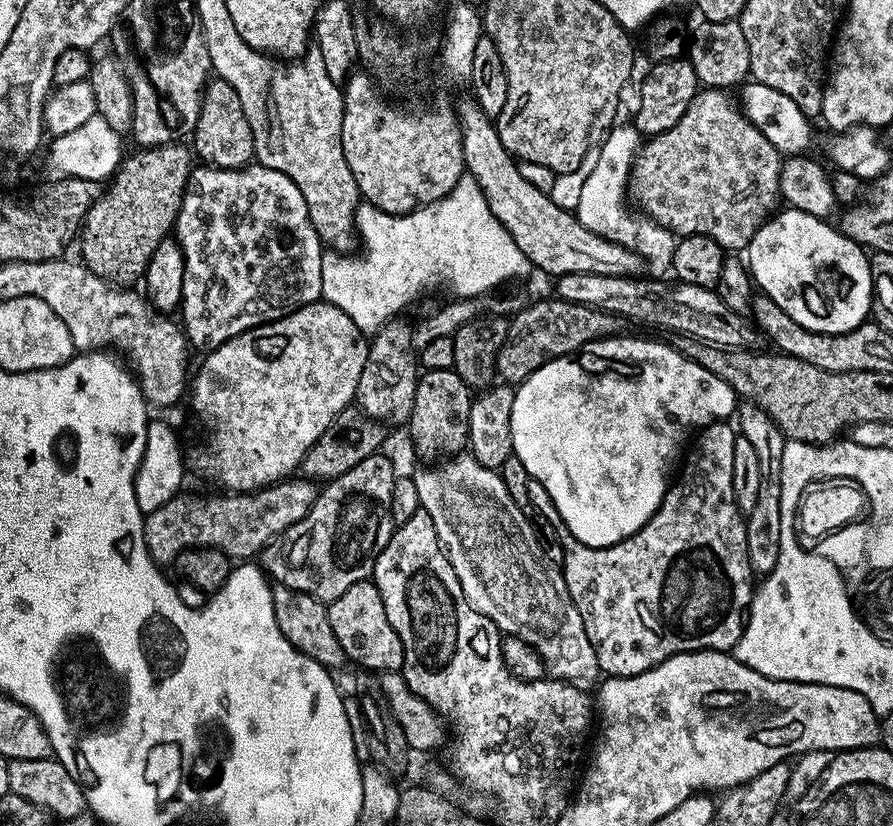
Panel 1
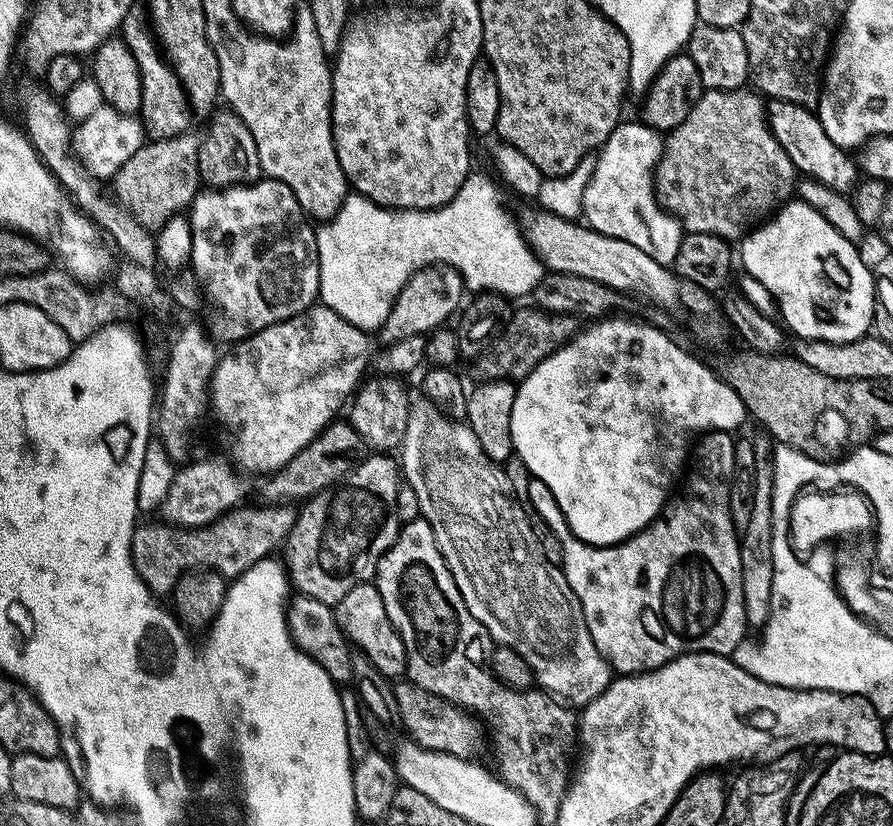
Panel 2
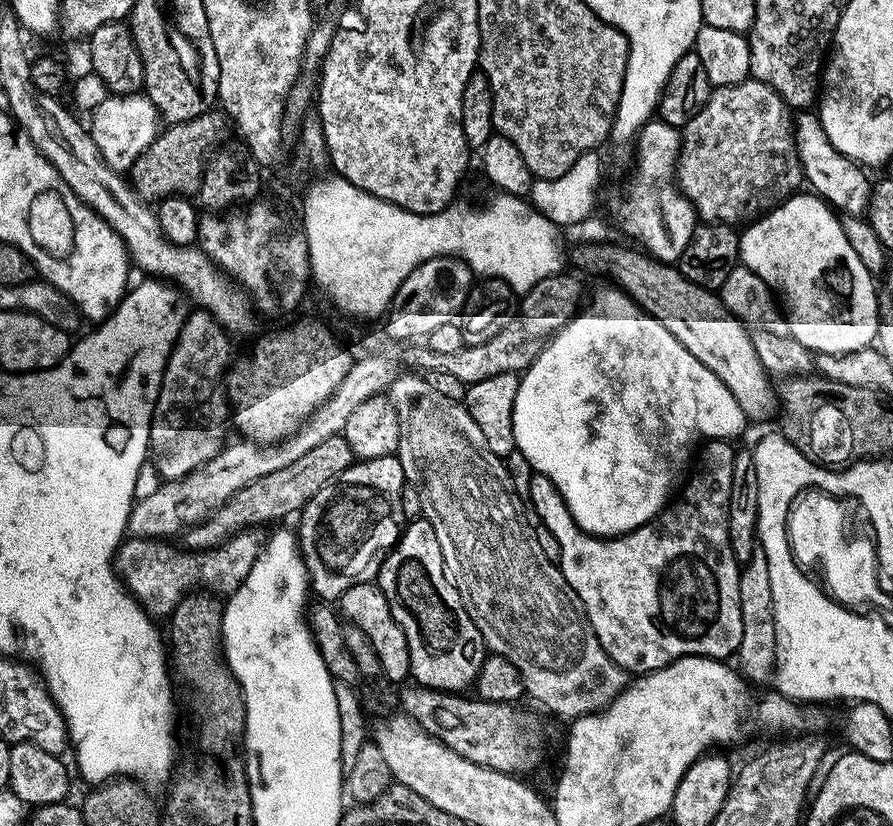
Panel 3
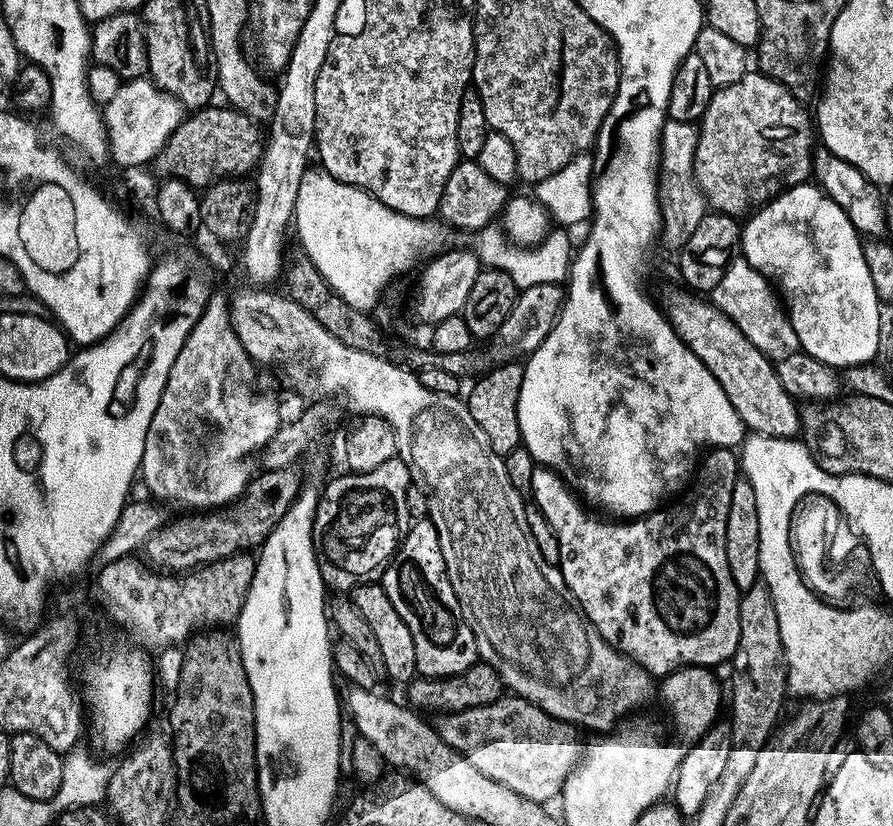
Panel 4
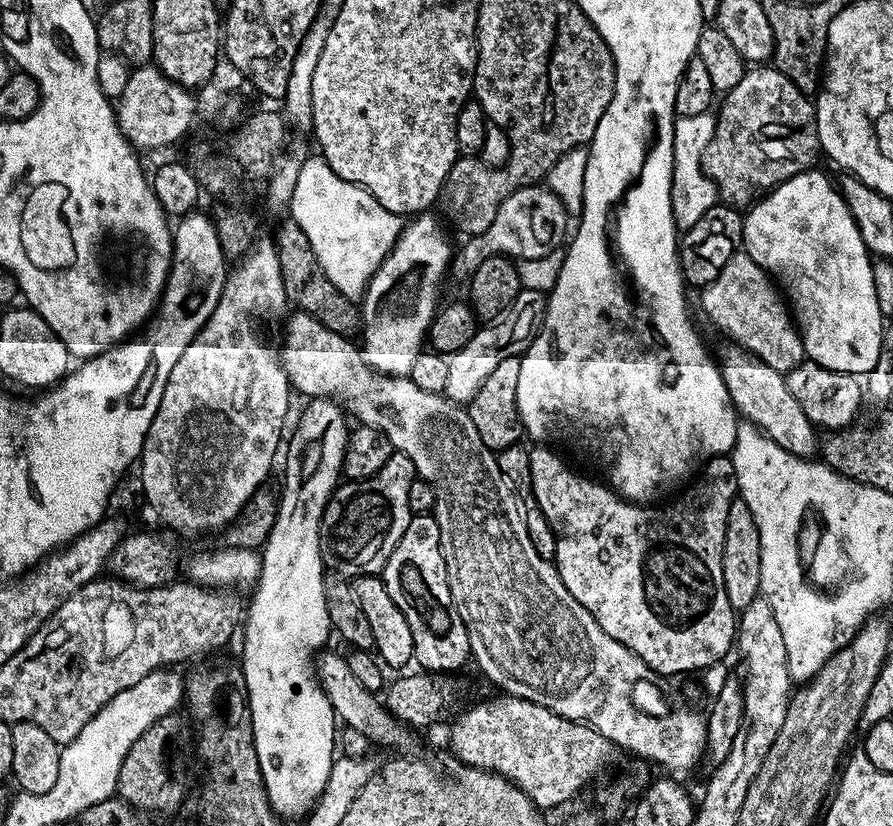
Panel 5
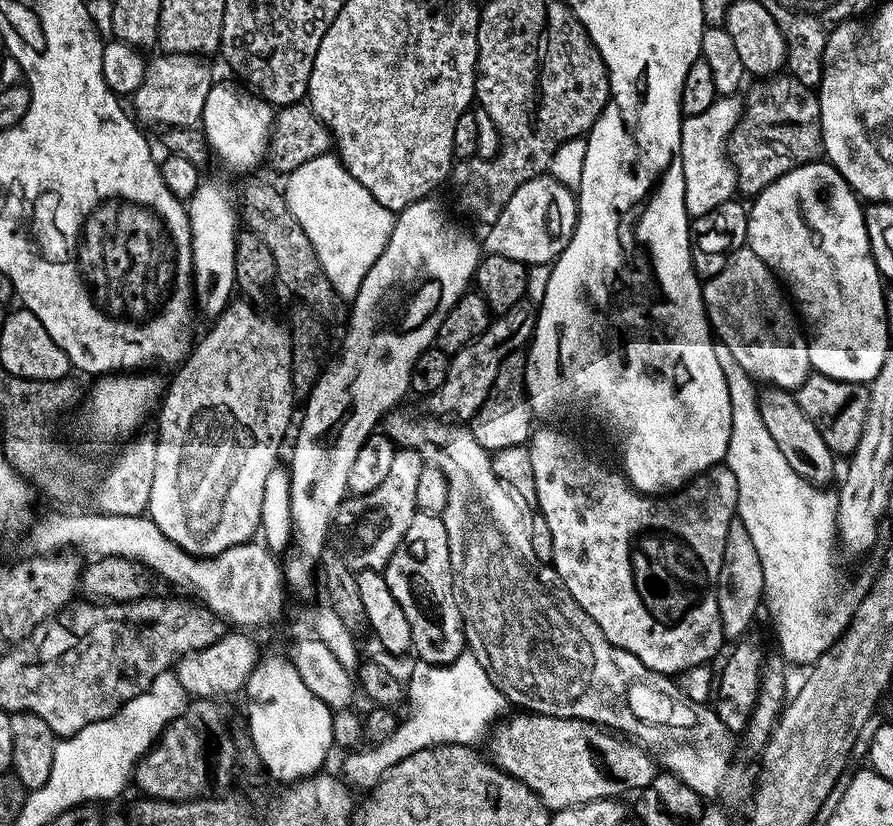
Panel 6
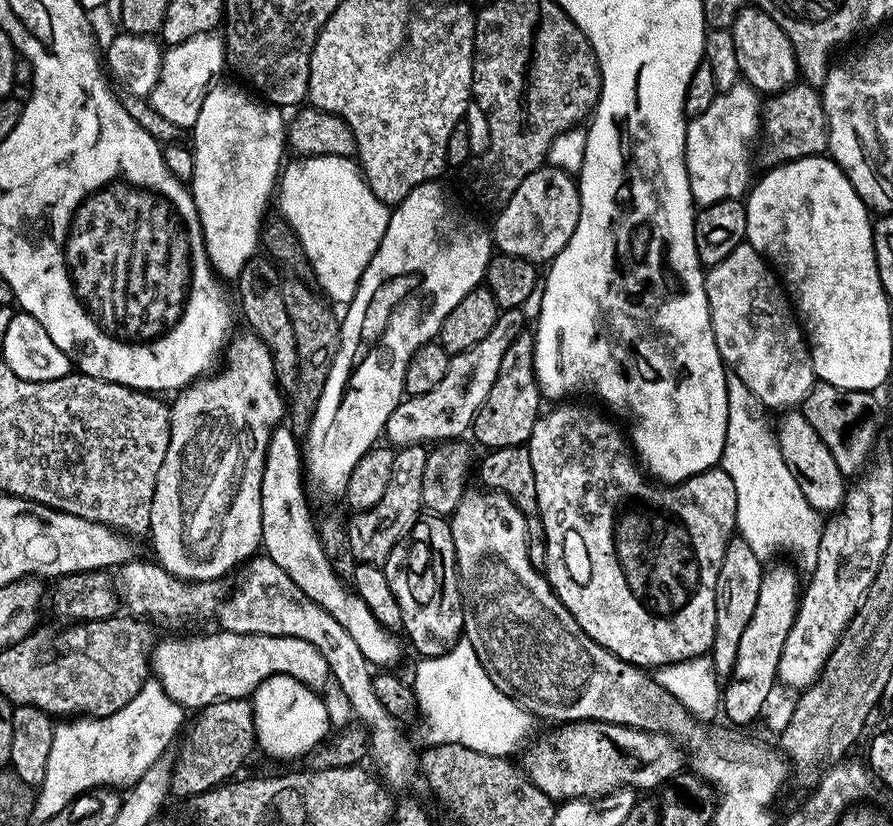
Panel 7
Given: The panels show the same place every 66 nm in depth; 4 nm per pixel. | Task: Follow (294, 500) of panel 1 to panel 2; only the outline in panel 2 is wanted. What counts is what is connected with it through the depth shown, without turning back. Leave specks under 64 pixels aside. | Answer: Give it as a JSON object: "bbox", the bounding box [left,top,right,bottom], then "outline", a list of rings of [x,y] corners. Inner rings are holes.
{"bbox":[132,503,297,594],"outline":[[[261,503],[260,508],[244,507],[233,507],[231,511],[204,527],[177,527],[167,522],[141,523],[137,526],[132,535],[132,561],[136,563],[136,569],[140,571],[140,577],[144,579],[148,589],[157,594],[171,593],[176,583],[193,570],[211,570],[219,572],[225,578],[235,578],[250,570],[250,566],[254,566],[258,561],[269,559],[275,553],[272,551],[276,547],[277,551],[287,541],[288,531],[296,524],[297,509],[291,503]]]}

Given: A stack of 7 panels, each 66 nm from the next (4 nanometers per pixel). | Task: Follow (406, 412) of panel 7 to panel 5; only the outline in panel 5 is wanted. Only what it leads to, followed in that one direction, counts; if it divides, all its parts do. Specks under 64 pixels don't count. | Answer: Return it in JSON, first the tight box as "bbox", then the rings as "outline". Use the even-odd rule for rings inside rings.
{"bbox":[445,287,547,406],"outline":[[[523,287],[518,298],[509,306],[507,311],[499,320],[487,323],[479,327],[460,351],[449,355],[448,369],[450,370],[449,381],[445,396],[452,403],[461,406],[467,405],[476,396],[486,378],[491,371],[503,361],[503,359],[523,355],[526,349],[533,342],[533,338],[538,333],[544,322],[544,314],[547,308],[547,295],[542,291],[530,290]]]}

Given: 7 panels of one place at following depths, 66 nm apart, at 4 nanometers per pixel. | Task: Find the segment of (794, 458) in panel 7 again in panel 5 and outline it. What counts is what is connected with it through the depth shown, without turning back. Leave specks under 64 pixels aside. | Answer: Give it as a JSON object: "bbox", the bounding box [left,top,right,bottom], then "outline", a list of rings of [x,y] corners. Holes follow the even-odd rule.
{"bbox":[718,342,818,457],"outline":[[[728,342],[725,345],[720,356],[718,355],[718,367],[737,413],[747,423],[756,425],[774,442],[778,442],[782,450],[795,456],[815,457],[815,452],[816,455],[818,452],[818,429],[810,422],[810,418],[806,418],[802,406],[798,406],[798,401],[791,396],[790,386],[786,386],[784,381],[785,373],[766,366],[766,362],[750,355],[734,343]]]}

